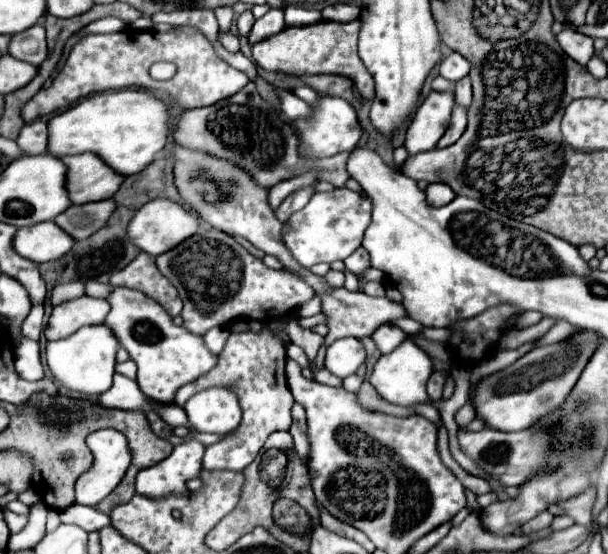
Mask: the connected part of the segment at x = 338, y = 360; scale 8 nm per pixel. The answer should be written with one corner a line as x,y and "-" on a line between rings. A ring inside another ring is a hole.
355,337
337,339
333,345
327,347
325,367
341,379
353,375
363,363
365,363
365,347

